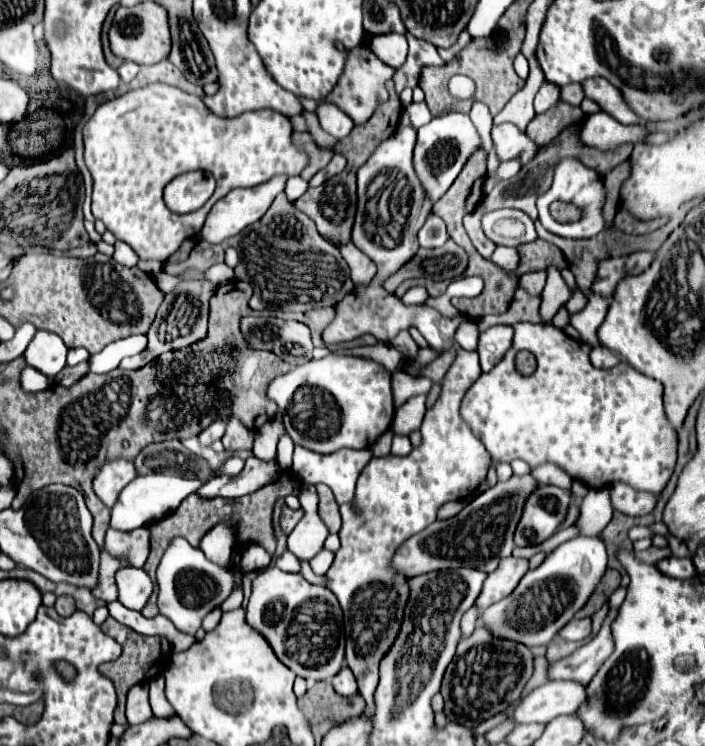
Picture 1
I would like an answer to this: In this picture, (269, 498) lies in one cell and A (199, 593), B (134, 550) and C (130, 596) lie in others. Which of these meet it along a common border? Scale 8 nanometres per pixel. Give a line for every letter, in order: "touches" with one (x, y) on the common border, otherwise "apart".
A: touches (170, 543)
B: touches (149, 546)
C: touches (147, 573)

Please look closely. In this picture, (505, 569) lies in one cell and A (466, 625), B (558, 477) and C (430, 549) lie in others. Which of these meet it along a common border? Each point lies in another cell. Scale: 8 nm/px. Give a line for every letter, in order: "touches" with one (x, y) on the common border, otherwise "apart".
A: touches (478, 610)
B: apart
C: touches (498, 564)

